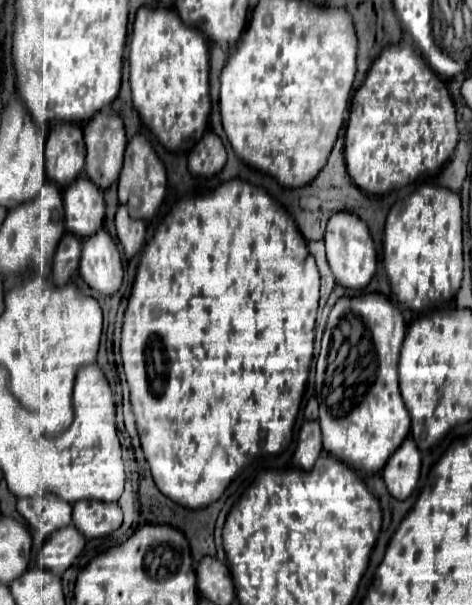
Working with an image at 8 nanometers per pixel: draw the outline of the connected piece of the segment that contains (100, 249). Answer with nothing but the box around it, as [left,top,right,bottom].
[80,229,124,295]

